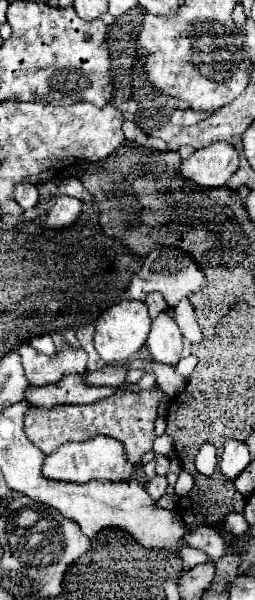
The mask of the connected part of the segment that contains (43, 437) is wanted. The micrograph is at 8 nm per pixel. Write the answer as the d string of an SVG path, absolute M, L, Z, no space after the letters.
M160 389L138 393L122 391L88 405L56 405L54 410L30 410L25 416L24 433L46 455L66 441L86 441L96 435L108 435L124 445L124 451L130 455L130 463L140 465L142 455L152 451L152 443L156 439L154 421L158 417L156 409L160 399L164 399Z

